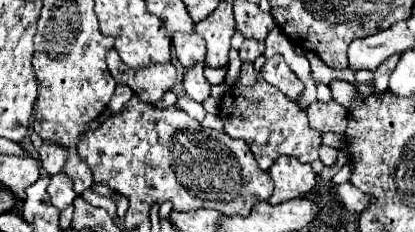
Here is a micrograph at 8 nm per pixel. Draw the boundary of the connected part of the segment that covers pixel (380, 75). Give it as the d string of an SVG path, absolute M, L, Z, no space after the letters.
M399 54L388 58L388 62L382 62L374 72L370 72L370 80L374 84L374 94L384 94L388 90L388 76L392 74L396 62L399 62Z

